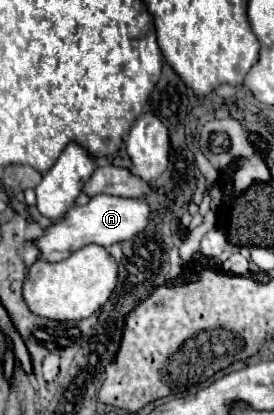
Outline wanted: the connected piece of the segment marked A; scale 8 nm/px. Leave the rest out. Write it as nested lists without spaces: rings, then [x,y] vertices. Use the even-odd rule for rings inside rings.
[[[96,195],[84,207],[72,207],[68,215],[48,227],[42,237],[36,239],[36,247],[40,249],[40,257],[46,261],[64,261],[74,251],[82,249],[84,245],[96,243],[102,247],[110,247],[114,243],[122,243],[126,239],[136,237],[142,233],[150,223],[150,207],[142,199],[124,199],[112,195]]]

